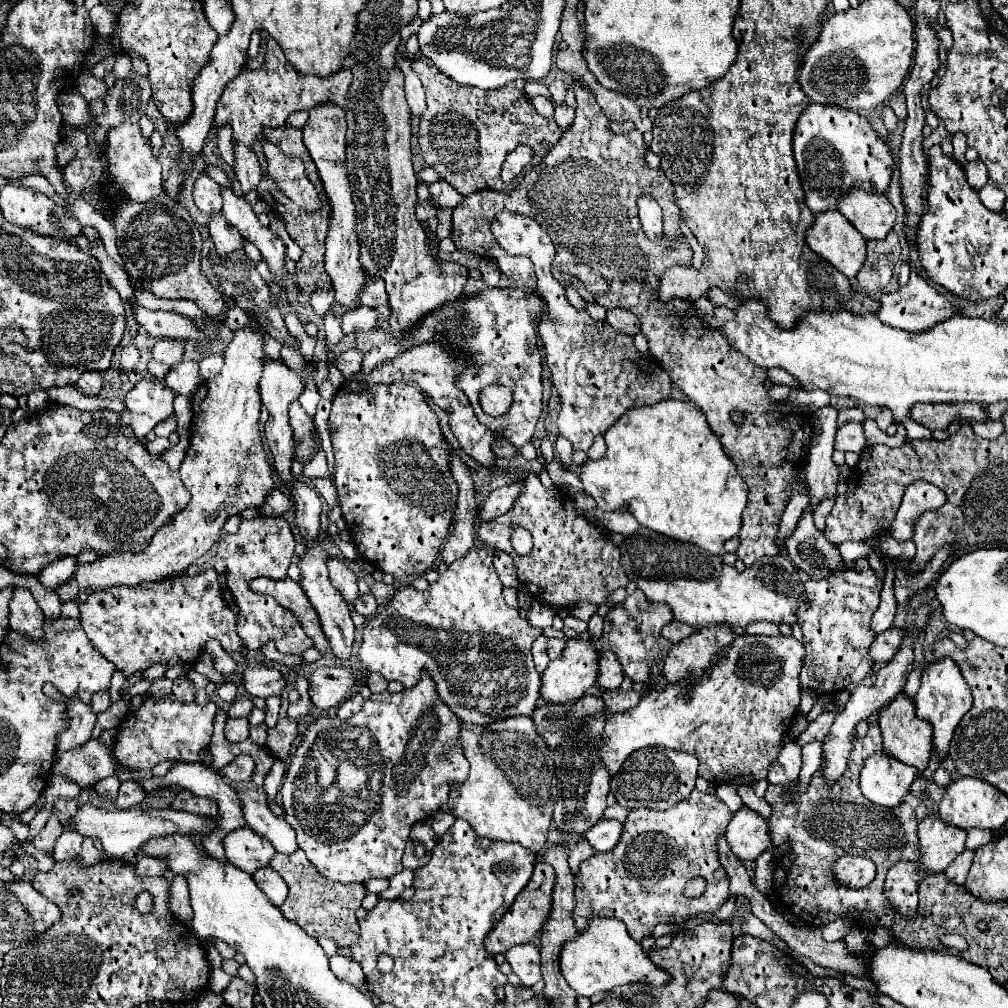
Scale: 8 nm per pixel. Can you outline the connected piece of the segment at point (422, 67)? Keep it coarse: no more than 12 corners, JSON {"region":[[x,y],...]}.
{"region":[[421,59],[423,160],[463,196],[509,152],[563,134],[513,84],[453,84]]}

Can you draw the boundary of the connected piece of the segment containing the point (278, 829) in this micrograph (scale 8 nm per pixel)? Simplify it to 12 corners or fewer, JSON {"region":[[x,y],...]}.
{"region":[[263,788],[239,790],[245,822],[275,846],[297,850],[293,828],[269,810]]}

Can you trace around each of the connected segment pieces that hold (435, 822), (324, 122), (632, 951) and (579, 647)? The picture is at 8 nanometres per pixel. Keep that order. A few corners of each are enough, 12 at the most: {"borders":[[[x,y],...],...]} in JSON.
{"borders":[[[441,810],[431,816],[437,838],[441,838],[453,822],[453,814]],[[309,110],[303,142],[331,202],[325,270],[353,310],[365,274],[345,168],[345,112]],[[595,918],[561,952],[579,996],[619,984],[663,988],[621,920]],[[569,638],[541,676],[541,698],[571,702],[597,682],[593,638]]]}

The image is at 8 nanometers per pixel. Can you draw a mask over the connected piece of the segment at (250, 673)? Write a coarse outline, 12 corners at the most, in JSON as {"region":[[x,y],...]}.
{"region":[[263,666],[245,668],[247,692],[281,696],[289,686],[283,674]]}

